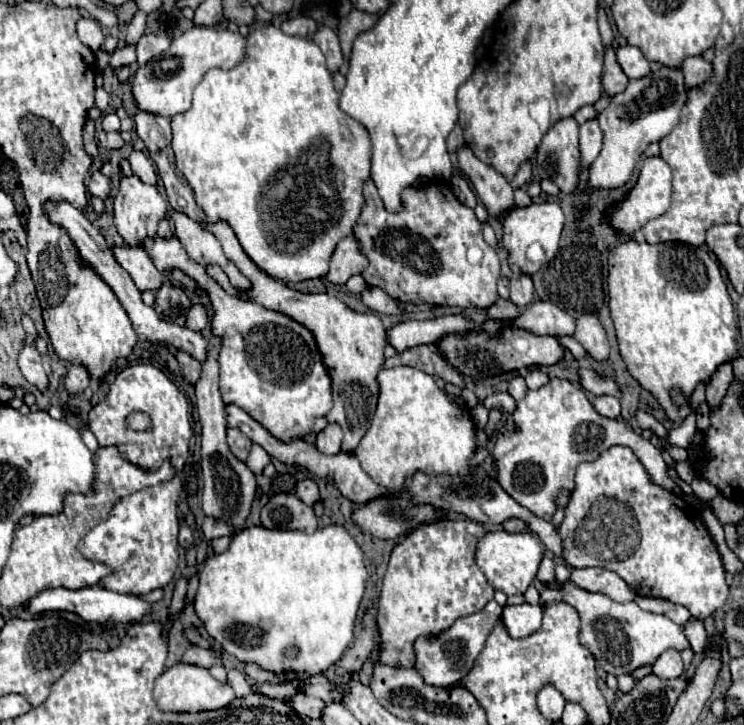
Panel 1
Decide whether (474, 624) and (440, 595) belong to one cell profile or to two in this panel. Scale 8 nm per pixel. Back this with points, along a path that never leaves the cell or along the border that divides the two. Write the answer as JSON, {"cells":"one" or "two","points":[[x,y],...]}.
{"cells":"two","points":[[413,667],[415,656],[412,648],[414,642],[419,637],[438,635],[450,629],[459,617],[478,613],[487,606],[487,603],[494,600]]}

